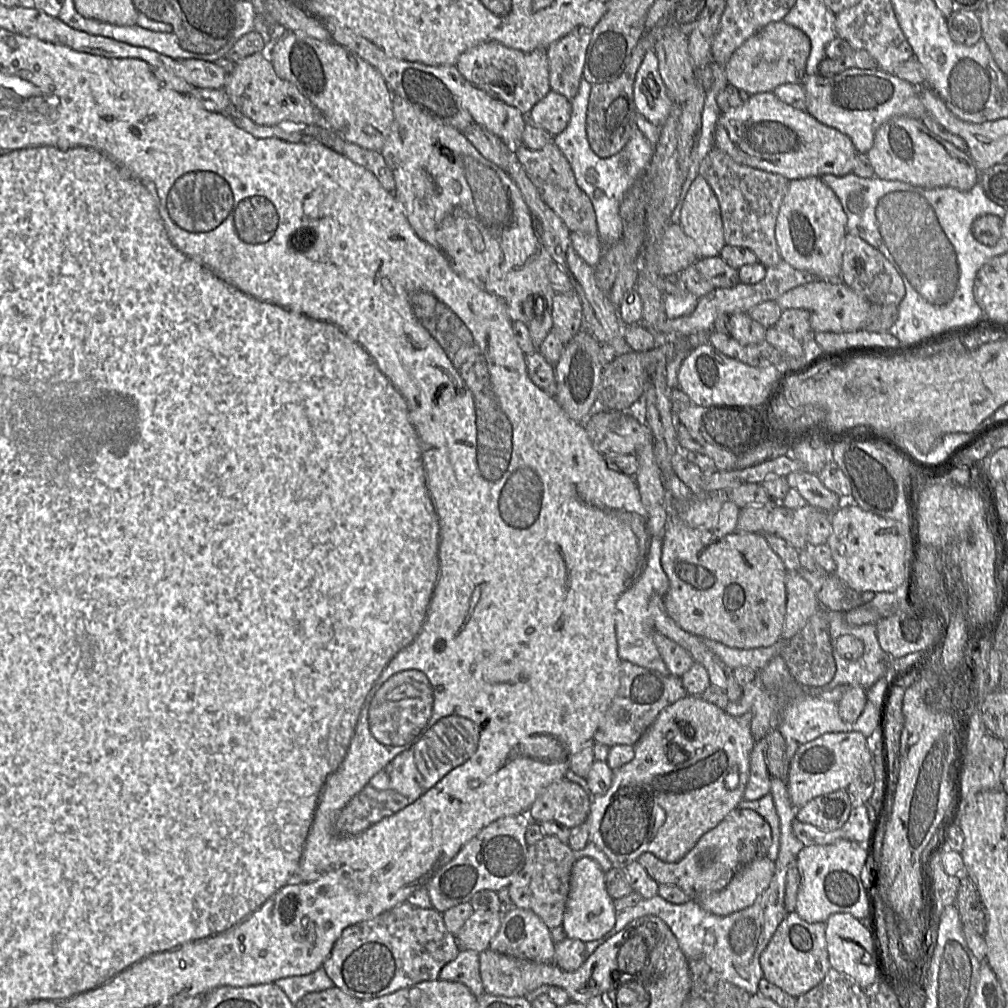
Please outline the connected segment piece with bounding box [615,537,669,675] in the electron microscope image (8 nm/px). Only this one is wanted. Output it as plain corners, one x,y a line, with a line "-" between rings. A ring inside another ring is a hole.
652,537
645,566
640,577
619,597
615,611
615,629
618,655
640,667
655,670
663,675
669,671
654,642
655,623
649,611
649,600
653,594
662,597
669,590
669,579
661,565
662,538

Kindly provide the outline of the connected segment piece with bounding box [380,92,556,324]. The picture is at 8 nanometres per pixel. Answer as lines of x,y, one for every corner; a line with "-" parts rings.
394,92
392,109
393,122
380,153
393,173
394,196
416,235
441,252
457,274
494,295
512,322
528,324
536,309
544,312
542,302
539,303
544,299
548,299
552,311
556,292
547,272
553,259
536,233
534,218
516,184
505,171
484,158
462,132
435,121

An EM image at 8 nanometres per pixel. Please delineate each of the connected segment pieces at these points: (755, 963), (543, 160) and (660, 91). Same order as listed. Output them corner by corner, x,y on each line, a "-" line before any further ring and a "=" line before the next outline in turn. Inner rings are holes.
771,777
770,794
780,821
778,856
775,873
765,891
752,905
727,916
718,916
705,911
695,900
684,904
672,904
660,896
642,899
636,906
616,913
615,926
605,934
604,942
622,930
631,921
646,915
660,918
670,928
687,960
704,959
706,963
728,982
753,995
758,993
759,981
764,977
760,955
768,945
775,930
787,912
784,907
786,874
788,865
796,859
804,844
792,832
796,808
791,804
786,781
=
550,141
540,150
531,150
524,145
518,145
514,147
514,151
543,201
562,220
567,229
570,232
598,235
596,214
592,202
577,185
568,160
554,141
=
654,50
647,51
637,70
633,100
636,111
657,127
661,127
670,114
674,101
659,73

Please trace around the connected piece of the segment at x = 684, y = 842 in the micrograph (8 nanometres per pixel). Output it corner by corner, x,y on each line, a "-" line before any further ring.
687,695
665,707
634,745
634,758
629,763
613,770
612,783
608,791
604,795
591,798
590,813
585,822
589,827
589,842
593,843
608,857
613,864
612,868
625,869
626,865
637,860
643,853
651,853
666,863
680,861
705,833
716,827
743,800
749,778
750,753
755,742
747,717
730,716
725,710
704,701
700,696

